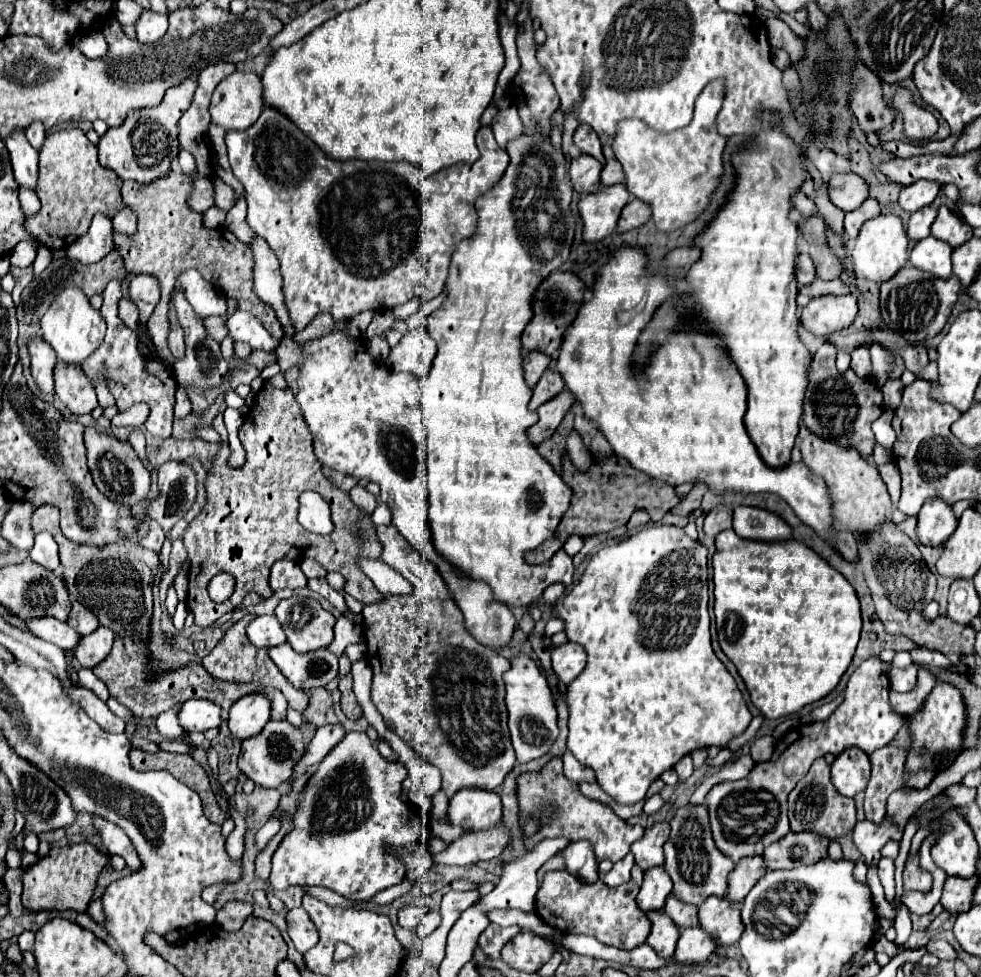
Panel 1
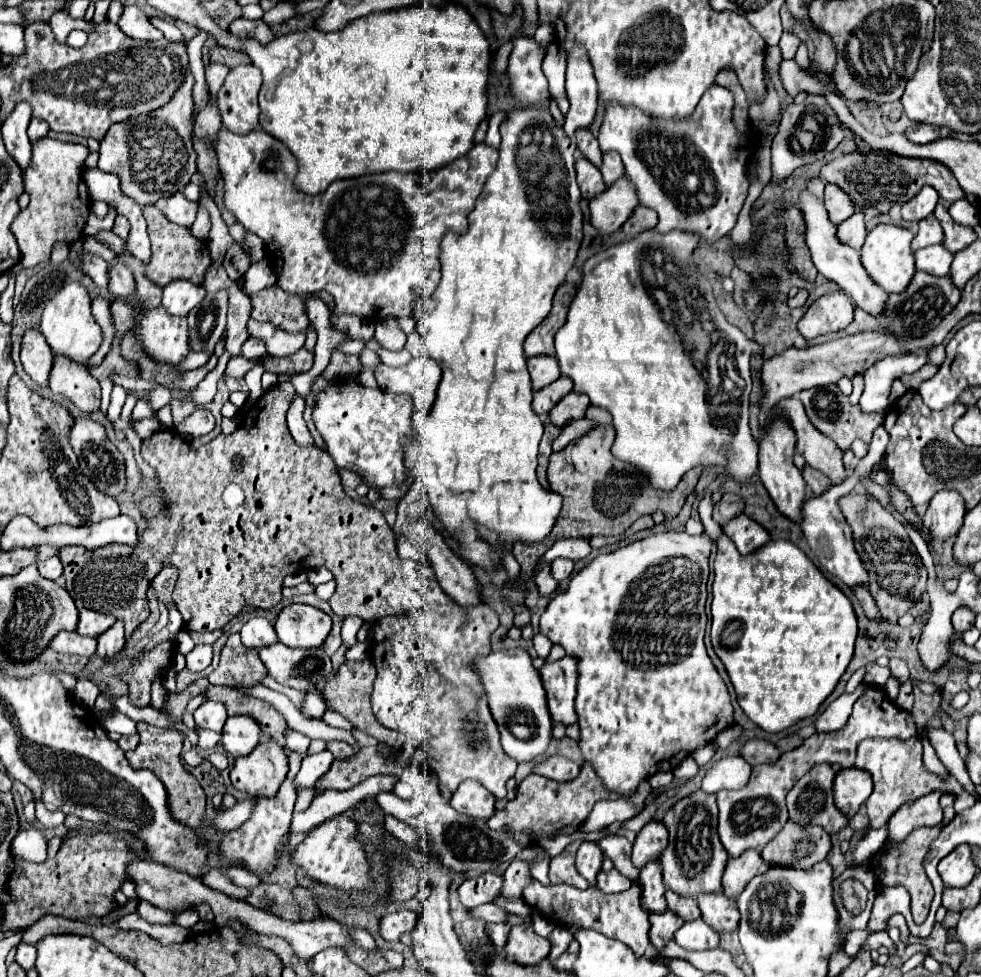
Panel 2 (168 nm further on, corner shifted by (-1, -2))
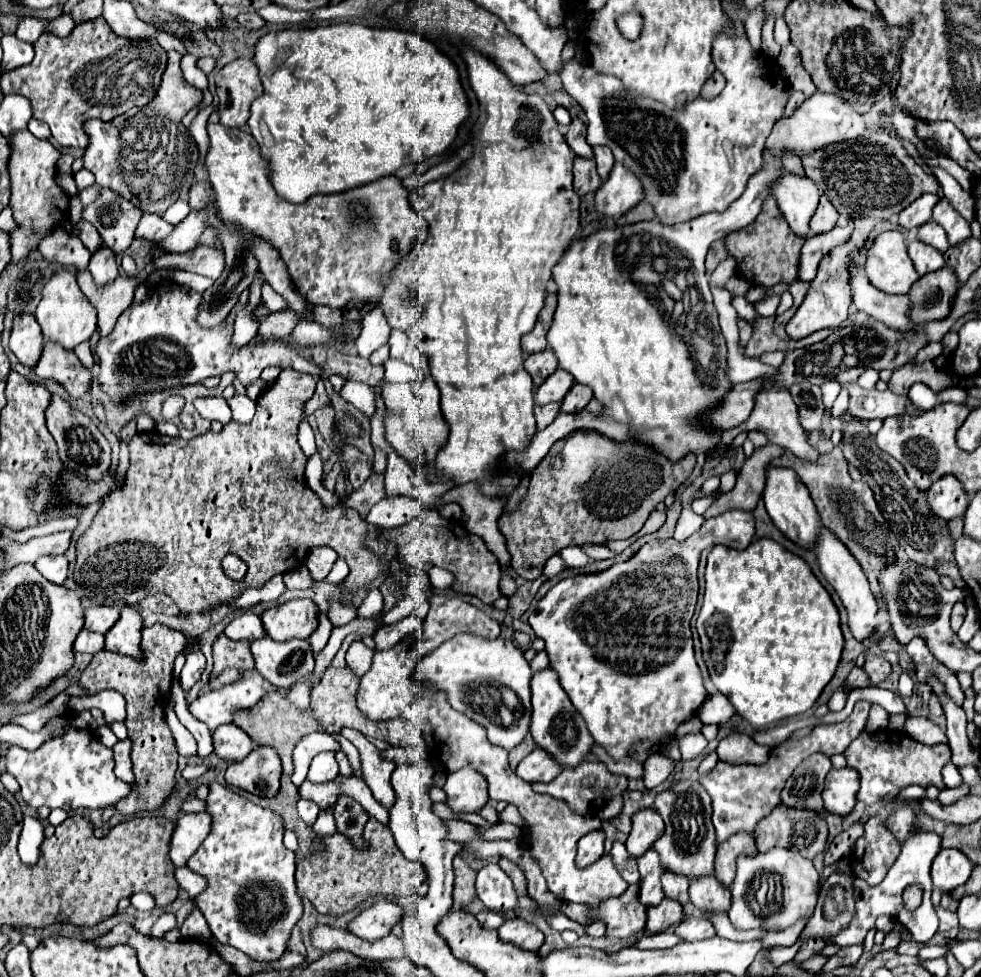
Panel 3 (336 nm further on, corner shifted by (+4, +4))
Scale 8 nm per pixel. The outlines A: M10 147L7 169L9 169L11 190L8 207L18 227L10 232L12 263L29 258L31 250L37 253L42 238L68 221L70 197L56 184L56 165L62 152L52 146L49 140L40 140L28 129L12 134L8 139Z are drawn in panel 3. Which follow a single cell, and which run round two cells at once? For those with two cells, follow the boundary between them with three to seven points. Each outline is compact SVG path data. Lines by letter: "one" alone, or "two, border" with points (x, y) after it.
A: one

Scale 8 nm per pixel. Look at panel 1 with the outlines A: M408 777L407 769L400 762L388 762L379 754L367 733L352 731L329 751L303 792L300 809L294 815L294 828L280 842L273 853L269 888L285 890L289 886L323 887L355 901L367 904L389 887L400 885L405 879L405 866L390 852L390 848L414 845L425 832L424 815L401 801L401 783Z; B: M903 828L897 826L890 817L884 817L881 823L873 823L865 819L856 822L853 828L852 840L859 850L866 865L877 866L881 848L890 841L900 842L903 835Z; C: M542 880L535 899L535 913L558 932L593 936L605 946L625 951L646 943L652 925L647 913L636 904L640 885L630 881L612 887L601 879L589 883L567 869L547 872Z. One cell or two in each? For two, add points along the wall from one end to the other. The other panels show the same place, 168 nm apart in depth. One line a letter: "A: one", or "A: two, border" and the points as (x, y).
A: one
B: one
C: one

